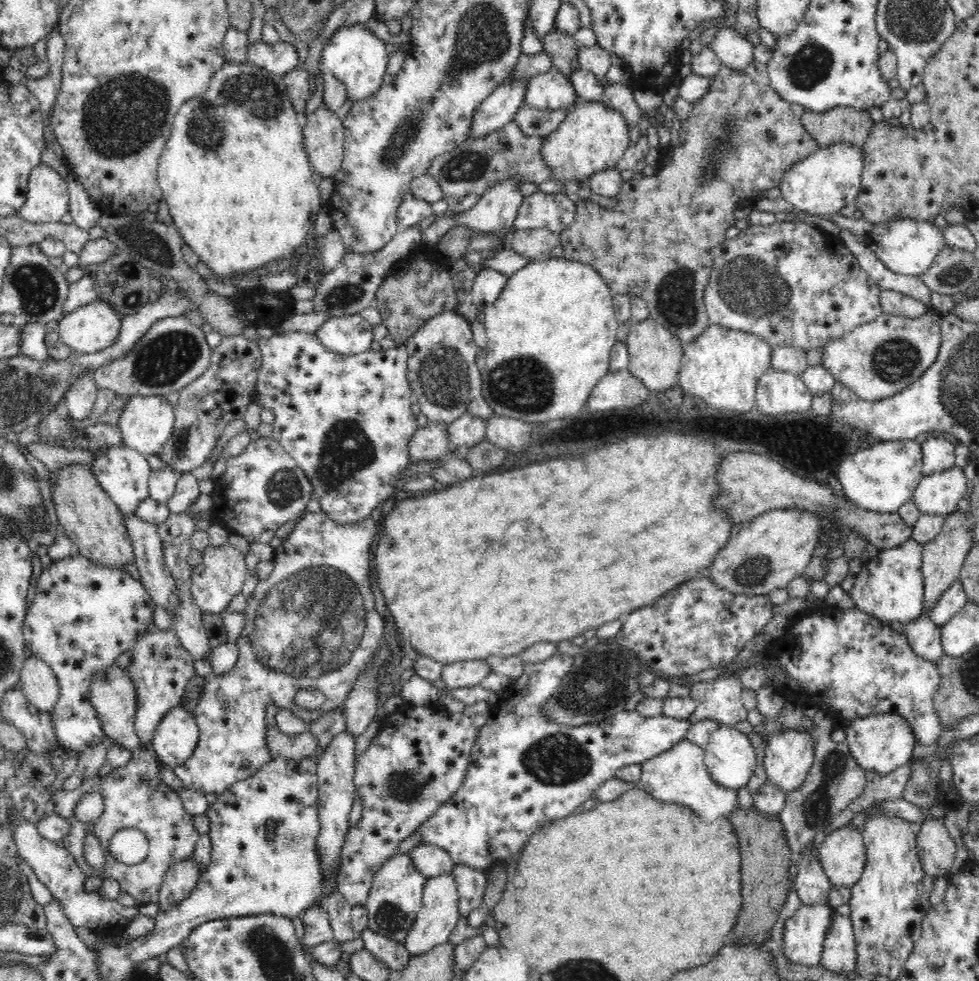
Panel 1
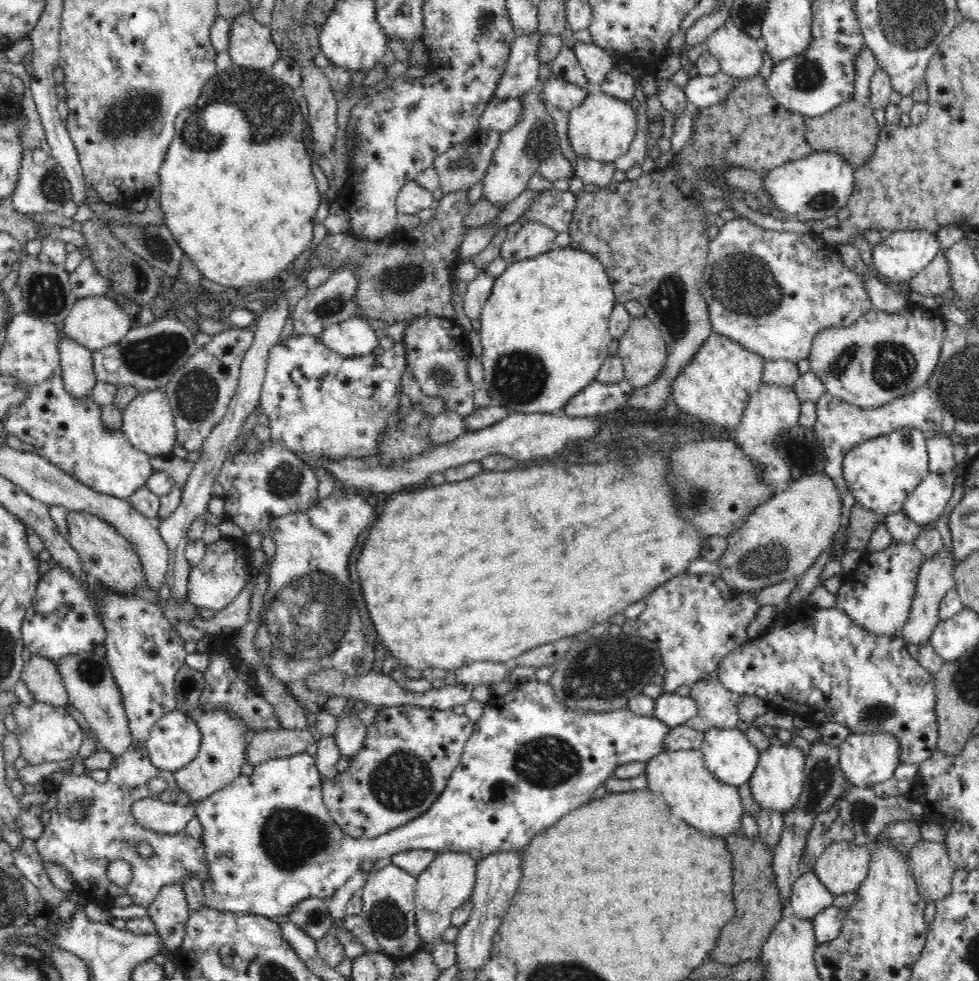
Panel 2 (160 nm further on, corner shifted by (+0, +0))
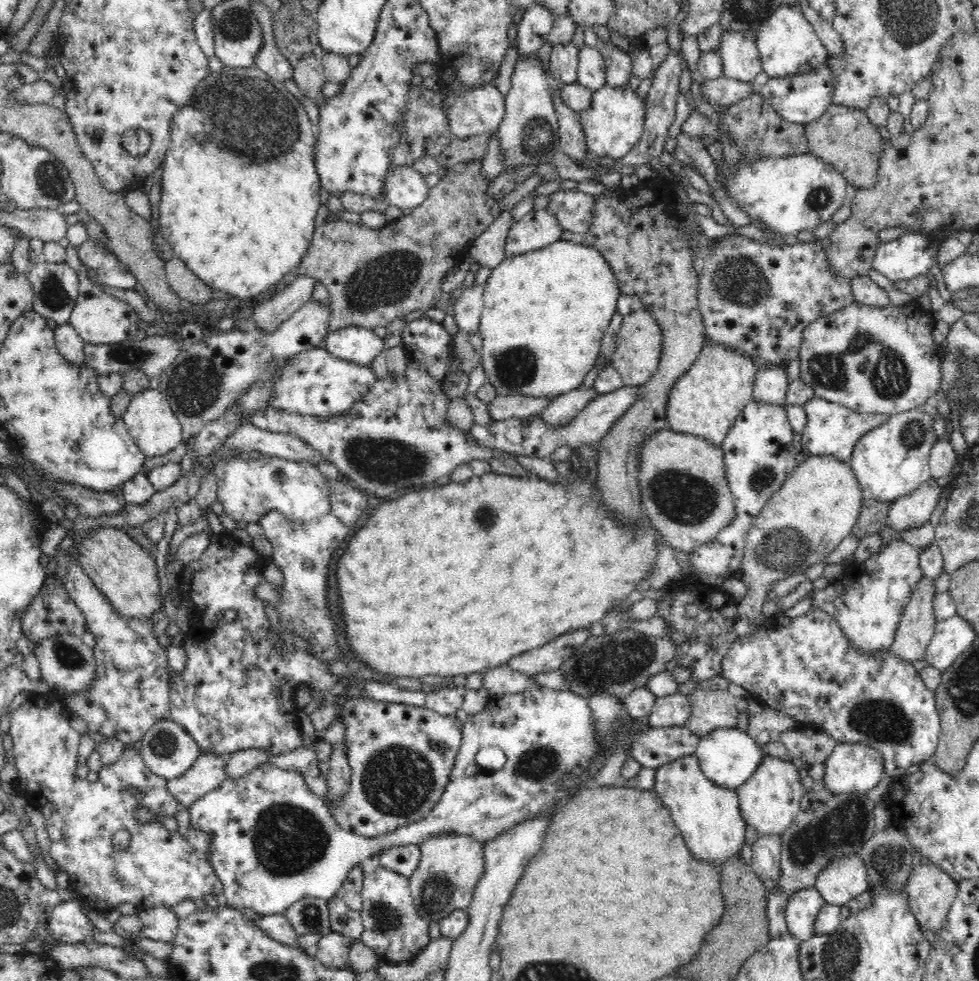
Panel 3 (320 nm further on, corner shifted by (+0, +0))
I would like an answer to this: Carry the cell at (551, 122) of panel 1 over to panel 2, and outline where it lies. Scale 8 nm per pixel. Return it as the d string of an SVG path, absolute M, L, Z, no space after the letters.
M496 96L488 102L486 110L482 112L477 122L478 129L497 130L498 132L506 132L521 117L524 111L524 105L516 98L506 98L499 100Z

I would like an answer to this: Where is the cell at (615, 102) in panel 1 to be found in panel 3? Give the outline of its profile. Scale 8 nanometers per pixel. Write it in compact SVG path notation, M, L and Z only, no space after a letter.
M610 41L600 47L600 53L606 62L608 85L623 89L628 86L633 71L633 55L623 52Z

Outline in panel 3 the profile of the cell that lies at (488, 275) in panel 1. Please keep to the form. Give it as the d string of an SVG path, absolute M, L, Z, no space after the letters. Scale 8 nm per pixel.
M474 283L463 288L457 300L453 314L456 324L469 335L476 334L483 312L483 285Z

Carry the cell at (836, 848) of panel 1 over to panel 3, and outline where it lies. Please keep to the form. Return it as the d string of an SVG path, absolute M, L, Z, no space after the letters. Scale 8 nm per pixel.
M859 854L834 858L815 882L826 903L846 906L858 894L869 891L867 868Z

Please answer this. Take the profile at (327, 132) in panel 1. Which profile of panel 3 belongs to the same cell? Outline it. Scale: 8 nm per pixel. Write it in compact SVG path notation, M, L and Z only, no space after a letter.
M314 54L304 56L296 66L293 66L293 79L300 88L302 95L312 99L316 105L322 106L326 99L322 89L327 81L323 62Z

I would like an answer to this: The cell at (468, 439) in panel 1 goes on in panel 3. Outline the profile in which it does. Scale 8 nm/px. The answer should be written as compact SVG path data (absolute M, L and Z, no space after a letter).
M518 393L495 396L488 411L495 421L510 418L528 418L540 414L553 400L550 397L530 397Z

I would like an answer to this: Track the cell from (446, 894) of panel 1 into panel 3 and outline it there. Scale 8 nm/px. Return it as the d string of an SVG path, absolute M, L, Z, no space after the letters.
M464 833L432 835L419 844L421 857L410 875L411 895L420 917L441 921L454 911L467 910L478 881L484 874L484 845Z

